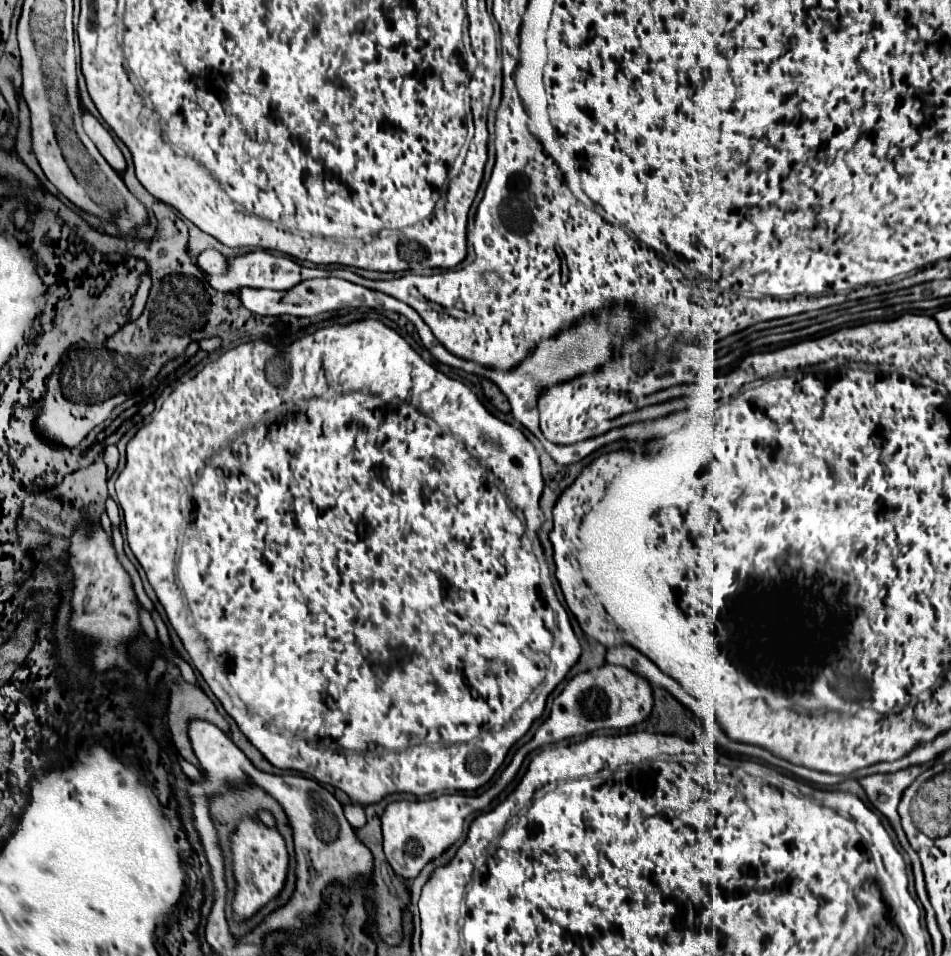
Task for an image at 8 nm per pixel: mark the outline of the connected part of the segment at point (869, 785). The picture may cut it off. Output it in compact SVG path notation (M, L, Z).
M926 763L922 767L912 767L912 769L906 769L906 771L900 771L900 773L890 773L890 775L868 775L868 777L862 777L860 779L860 785L864 787L870 803L882 811L894 831L898 833L898 841L902 845L902 849L910 855L912 859L912 869L914 869L914 877L916 877L916 883L918 883L918 897L920 901L922 899L928 899L928 893L924 889L924 875L922 875L922 865L920 865L920 859L918 859L918 853L910 847L908 839L906 839L906 833L900 825L900 815L898 815L898 803L900 803L900 797L902 793L912 785L912 781L924 773L926 769L930 769L932 765Z

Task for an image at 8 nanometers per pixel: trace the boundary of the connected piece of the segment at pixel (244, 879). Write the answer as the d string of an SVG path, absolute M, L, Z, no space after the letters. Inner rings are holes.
M244 819L240 821L236 833L232 835L232 859L234 859L234 875L238 881L236 899L232 905L234 915L236 919L248 919L262 905L266 905L272 897L280 893L288 869L288 851L284 839L276 829L266 827L260 821Z

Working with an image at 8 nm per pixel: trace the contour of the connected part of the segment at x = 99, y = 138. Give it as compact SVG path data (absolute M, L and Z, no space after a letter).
M84 111L84 129L88 133L88 137L94 141L94 145L98 147L100 155L110 163L110 165L126 165L126 159L120 151L120 147L114 141L114 135L88 111Z

